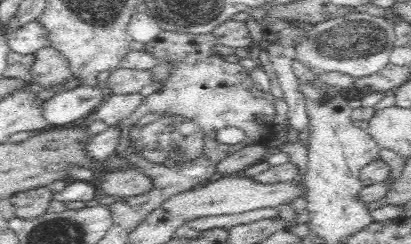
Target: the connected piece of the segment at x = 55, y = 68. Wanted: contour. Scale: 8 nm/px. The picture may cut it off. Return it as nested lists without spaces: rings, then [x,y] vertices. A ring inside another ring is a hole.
[[[47,46],[35,53],[31,75],[27,80],[40,89],[54,89],[70,81],[71,76],[67,59],[64,59],[55,49]]]

